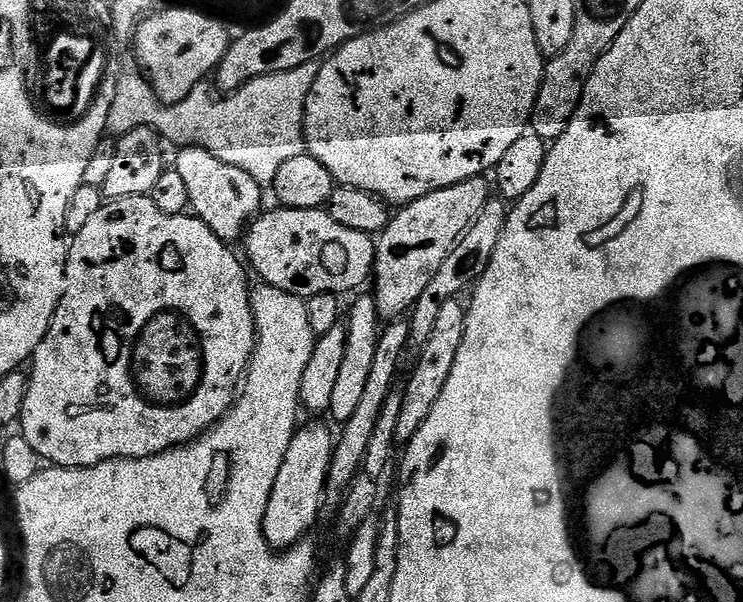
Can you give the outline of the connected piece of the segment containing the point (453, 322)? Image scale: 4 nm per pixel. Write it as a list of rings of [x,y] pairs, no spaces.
[[[459,299],[445,302],[438,314],[438,323],[430,334],[430,339],[419,349],[420,361],[412,370],[412,374],[404,384],[404,401],[402,414],[398,414],[397,445],[407,445],[409,440],[418,434],[422,422],[430,418],[430,410],[434,410],[434,402],[438,402],[438,394],[446,387],[446,378],[450,378],[450,370],[454,367],[454,358],[458,358],[458,346],[462,346],[462,334],[466,334],[466,318],[468,309]]]

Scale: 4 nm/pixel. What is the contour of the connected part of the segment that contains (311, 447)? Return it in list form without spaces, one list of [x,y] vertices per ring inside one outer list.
[[[301,423],[296,429],[294,438],[290,442],[290,450],[286,450],[286,458],[282,458],[282,470],[278,470],[278,478],[274,478],[274,490],[270,490],[270,502],[266,502],[264,515],[264,537],[272,548],[287,550],[299,544],[309,535],[308,531],[316,524],[320,516],[320,504],[325,503],[328,491],[328,471],[332,455],[336,449],[334,432],[324,424]]]

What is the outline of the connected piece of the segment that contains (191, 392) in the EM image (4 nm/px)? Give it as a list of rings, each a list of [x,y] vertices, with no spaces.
[[[151,195],[108,200],[98,214],[86,222],[86,227],[71,237],[64,297],[52,319],[48,338],[38,345],[36,353],[32,355],[32,372],[28,376],[28,389],[18,421],[19,431],[26,442],[34,446],[41,461],[58,468],[89,468],[107,460],[146,458],[200,439],[228,413],[248,371],[248,363],[252,361],[252,351],[256,349],[256,323],[252,313],[249,273],[242,260],[240,265],[239,258],[228,248],[231,247],[219,240],[214,230],[210,230],[210,226],[206,226],[206,222],[202,222],[195,214],[166,214],[154,206]]]

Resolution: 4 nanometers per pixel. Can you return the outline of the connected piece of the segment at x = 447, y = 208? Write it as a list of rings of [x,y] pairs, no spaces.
[[[475,176],[466,182],[434,190],[403,205],[397,211],[400,213],[389,219],[376,240],[374,265],[374,295],[381,321],[391,322],[411,313],[418,298],[422,298],[422,290],[430,286],[430,278],[442,270],[442,262],[446,262],[450,250],[459,244],[474,218],[482,214],[482,206],[486,206],[490,198],[490,184],[486,181],[484,176]]]

